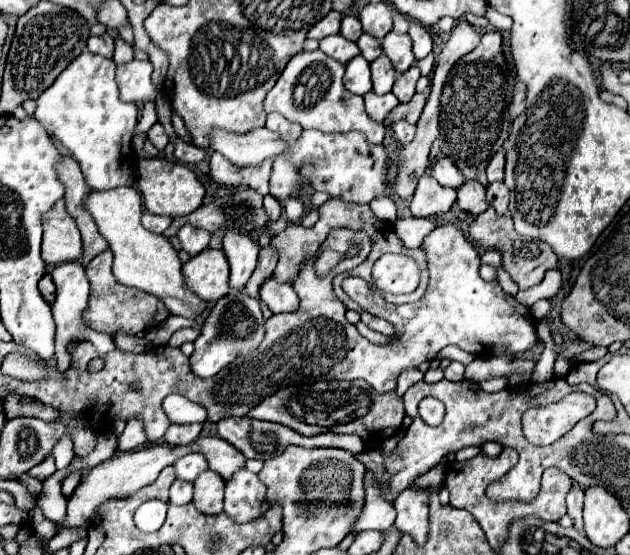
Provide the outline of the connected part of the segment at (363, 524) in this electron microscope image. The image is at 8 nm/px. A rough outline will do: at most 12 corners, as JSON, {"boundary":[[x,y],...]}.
{"boundary":[[374,473],[364,477],[365,506],[351,532],[385,532],[395,508],[381,498]]}

